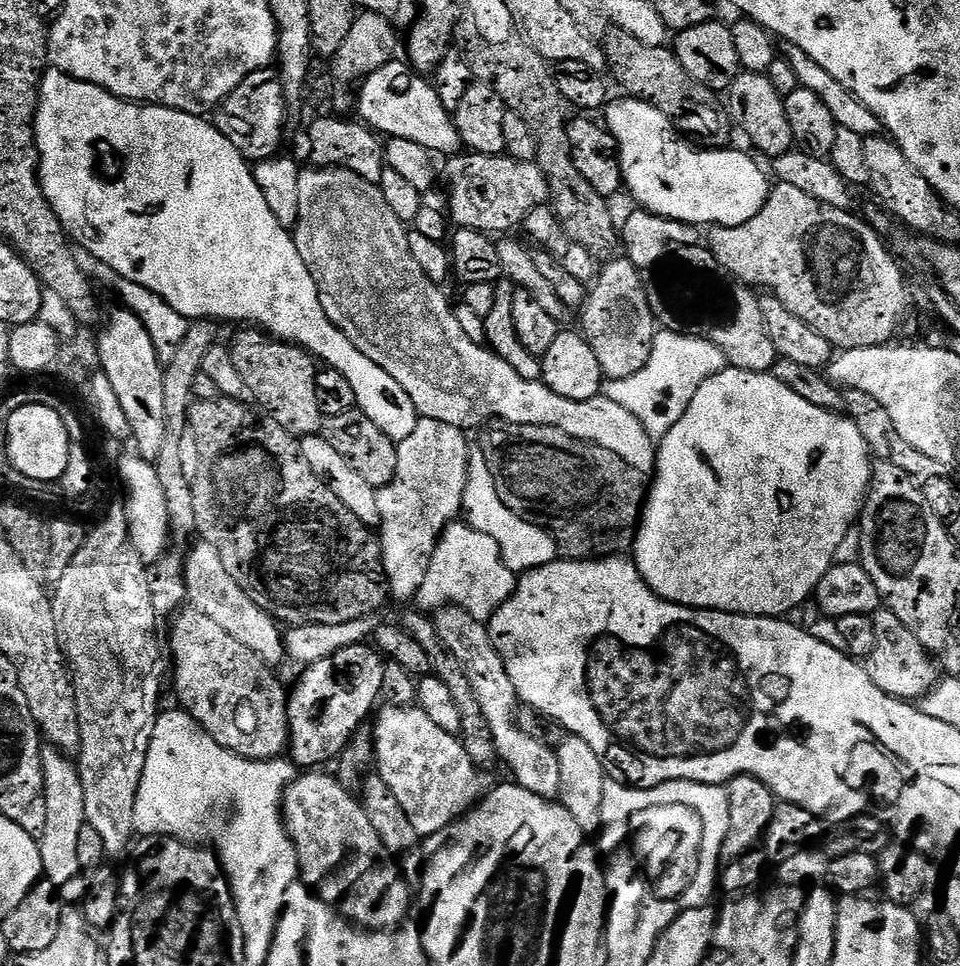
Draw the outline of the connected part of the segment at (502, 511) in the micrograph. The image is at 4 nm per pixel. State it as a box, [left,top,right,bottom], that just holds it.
[462,446,557,574]

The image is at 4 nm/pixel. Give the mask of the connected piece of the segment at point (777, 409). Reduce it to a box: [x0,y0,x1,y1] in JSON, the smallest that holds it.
[634,366,874,617]

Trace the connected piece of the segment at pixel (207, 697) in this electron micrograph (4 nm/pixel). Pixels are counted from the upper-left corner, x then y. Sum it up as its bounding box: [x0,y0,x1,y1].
[170,607,290,760]

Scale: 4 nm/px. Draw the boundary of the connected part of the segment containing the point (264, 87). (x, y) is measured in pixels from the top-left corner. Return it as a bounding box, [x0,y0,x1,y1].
[214,67,290,162]

